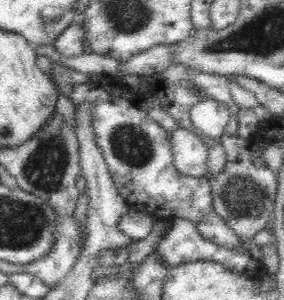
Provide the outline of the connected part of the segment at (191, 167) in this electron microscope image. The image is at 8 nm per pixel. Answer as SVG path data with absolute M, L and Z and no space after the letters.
M178 127L169 132L173 163L179 173L190 177L207 174L207 145L190 130Z

